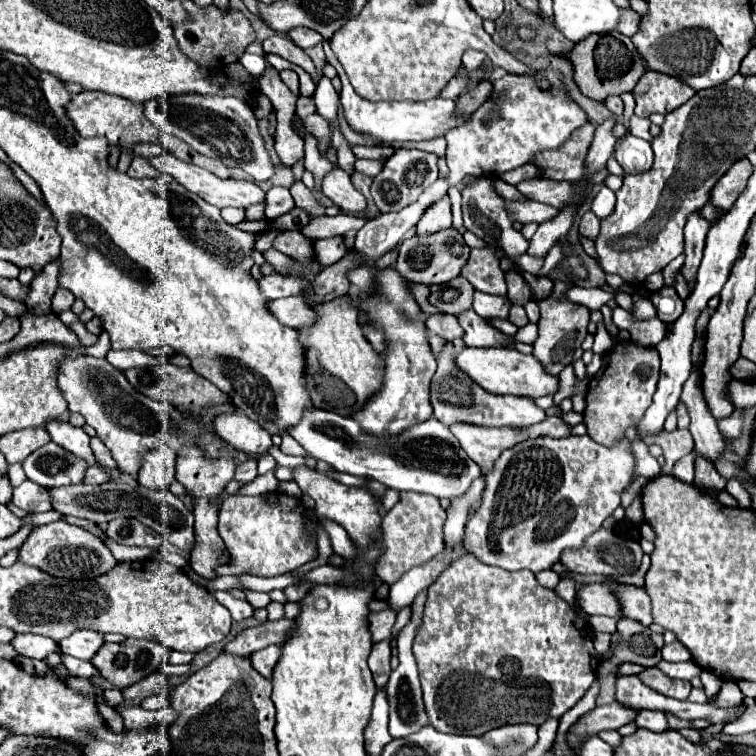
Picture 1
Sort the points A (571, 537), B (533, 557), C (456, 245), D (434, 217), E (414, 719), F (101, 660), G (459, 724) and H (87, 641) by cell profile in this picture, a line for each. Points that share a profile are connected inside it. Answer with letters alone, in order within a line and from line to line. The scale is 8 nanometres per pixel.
A B
C
D
E
F
G
H

